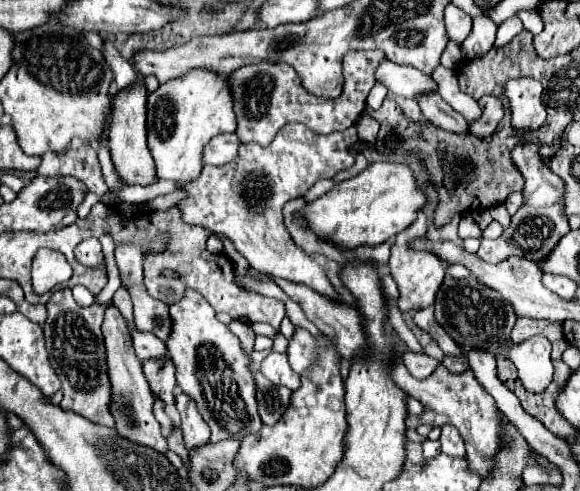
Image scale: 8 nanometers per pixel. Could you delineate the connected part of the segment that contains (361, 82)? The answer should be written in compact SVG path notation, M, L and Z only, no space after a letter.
M366 50L366 52L348 52L344 56L344 90L336 100L316 98L314 94L308 94L294 68L290 68L286 62L258 62L248 64L232 74L228 74L230 92L234 96L234 112L238 120L236 136L240 142L258 142L260 146L268 146L276 132L290 124L300 122L306 128L310 128L316 134L330 134L334 130L346 130L354 126L362 112L366 110L366 96L374 86L374 70L384 58L378 50Z

